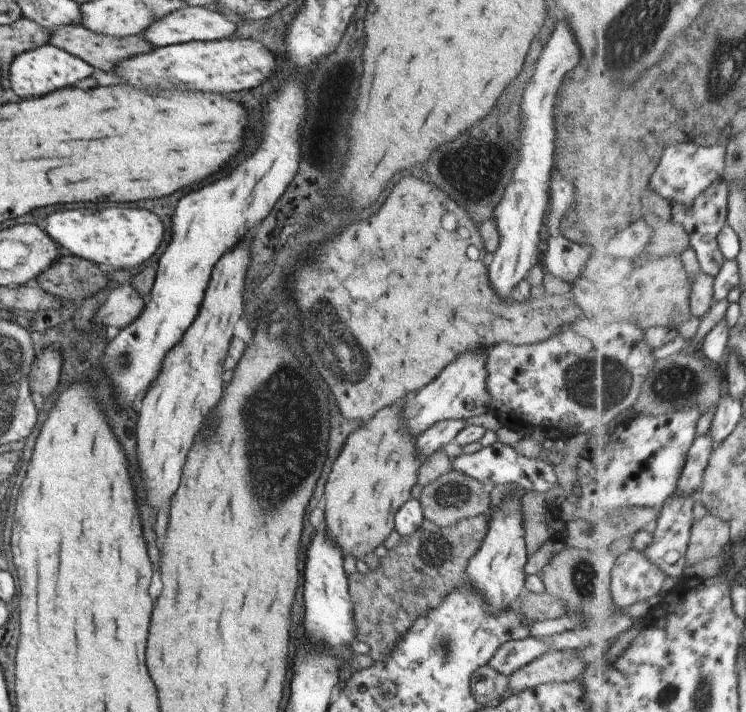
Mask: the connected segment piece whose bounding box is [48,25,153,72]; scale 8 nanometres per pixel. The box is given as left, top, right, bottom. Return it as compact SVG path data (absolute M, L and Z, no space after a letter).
M66 25L60 26L54 29L48 40L48 45L56 46L56 48L65 50L70 54L84 60L93 66L94 68L100 68L104 72L110 72L118 66L118 62L126 60L126 58L132 58L132 56L138 56L138 54L144 54L144 52L152 52L153 46L150 46L142 35L134 35L122 38L116 38L108 36L107 34L98 34L98 32L92 32L88 28L84 28L82 25Z

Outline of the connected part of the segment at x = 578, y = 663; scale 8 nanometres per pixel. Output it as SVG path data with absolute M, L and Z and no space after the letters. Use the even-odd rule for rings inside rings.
M550 649L508 677L509 693L518 693L545 683L564 683L577 680L586 666L576 650Z

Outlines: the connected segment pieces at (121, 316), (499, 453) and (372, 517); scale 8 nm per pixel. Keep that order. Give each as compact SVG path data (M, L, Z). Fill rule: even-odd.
M117 286L106 296L106 302L96 310L94 324L100 326L112 326L112 328L124 328L128 326L134 316L142 312L142 298L134 294L136 289L133 286Z
M498 441L491 446L482 448L476 454L462 454L458 458L452 459L452 469L475 480L480 480L488 489L496 484L512 484L520 486L522 490L538 492L544 496L550 488L560 486L554 465L543 456L536 459L526 458L526 456L520 456L512 446Z
M398 402L380 410L368 424L360 426L348 436L340 456L336 458L326 484L325 531L332 542L340 548L342 556L353 556L356 560L375 553L395 528L398 510L412 498L412 488L417 484L417 473L425 458L416 456L416 440L404 426L404 404Z

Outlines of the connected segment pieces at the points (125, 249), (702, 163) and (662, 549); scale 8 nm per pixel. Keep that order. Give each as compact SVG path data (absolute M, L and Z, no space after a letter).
M106 206L98 208L76 208L56 212L46 218L46 233L52 237L67 253L76 255L86 260L106 266L118 266L128 270L146 262L162 244L164 240L164 224L160 218L150 210L138 208L122 208L122 206Z
M687 141L680 142L678 146L670 146L650 182L650 187L671 204L680 203L692 207L700 195L704 194L704 190L710 189L716 182L727 177L728 155L727 144L717 144L706 148L694 144L693 141Z
M694 492L688 498L678 498L672 496L667 505L662 511L661 518L653 528L655 538L654 544L644 551L644 554L658 564L666 574L672 578L678 579L678 584L681 583L686 577L686 568L689 565L689 548L693 536L694 520L694 504L696 504L696 497L698 492Z

